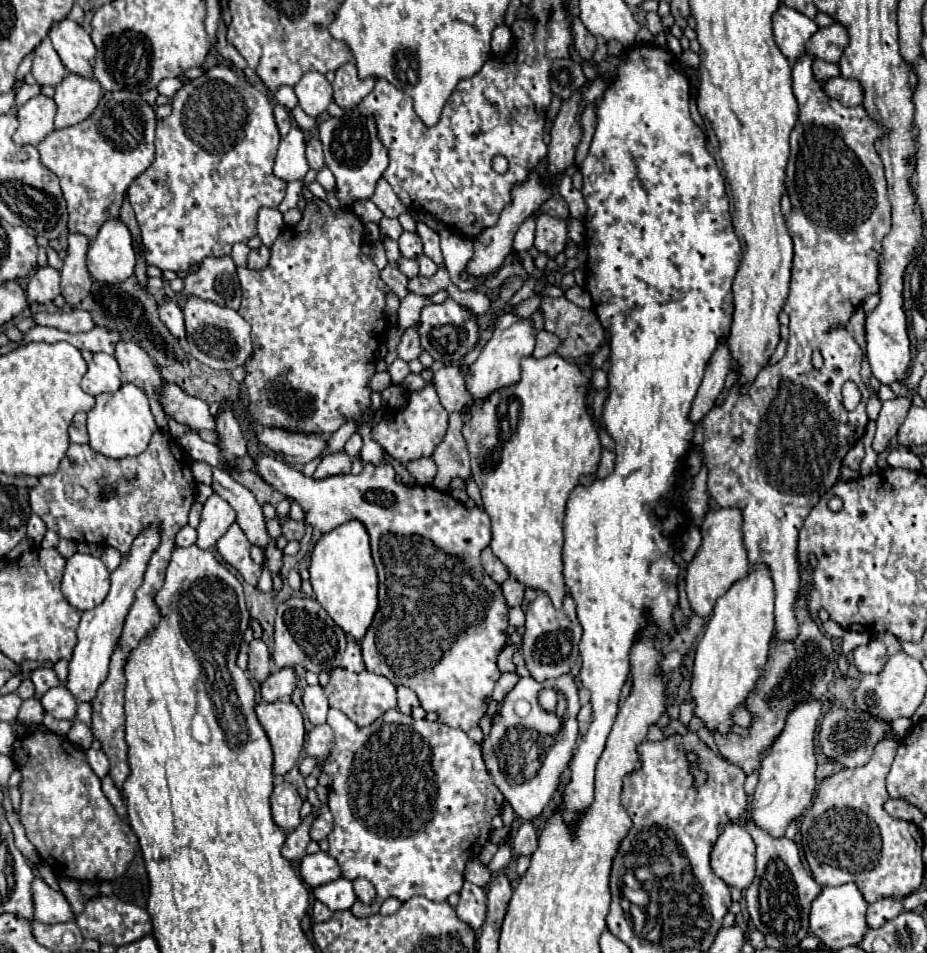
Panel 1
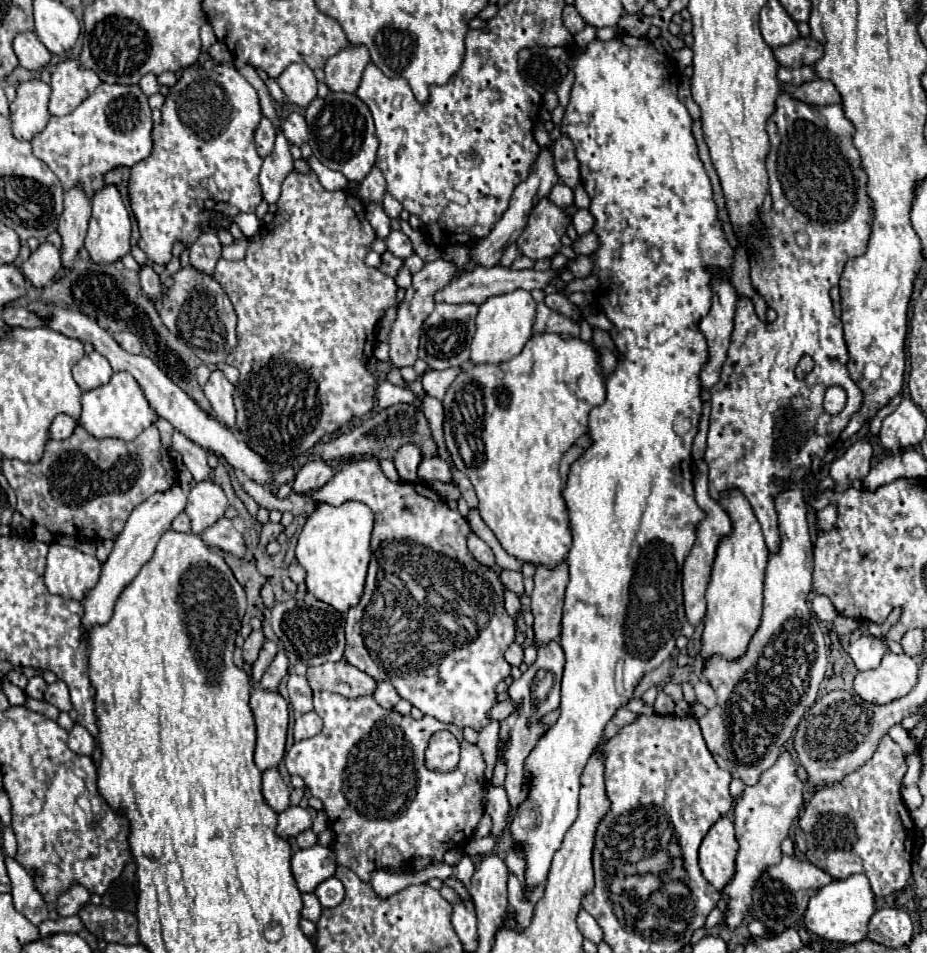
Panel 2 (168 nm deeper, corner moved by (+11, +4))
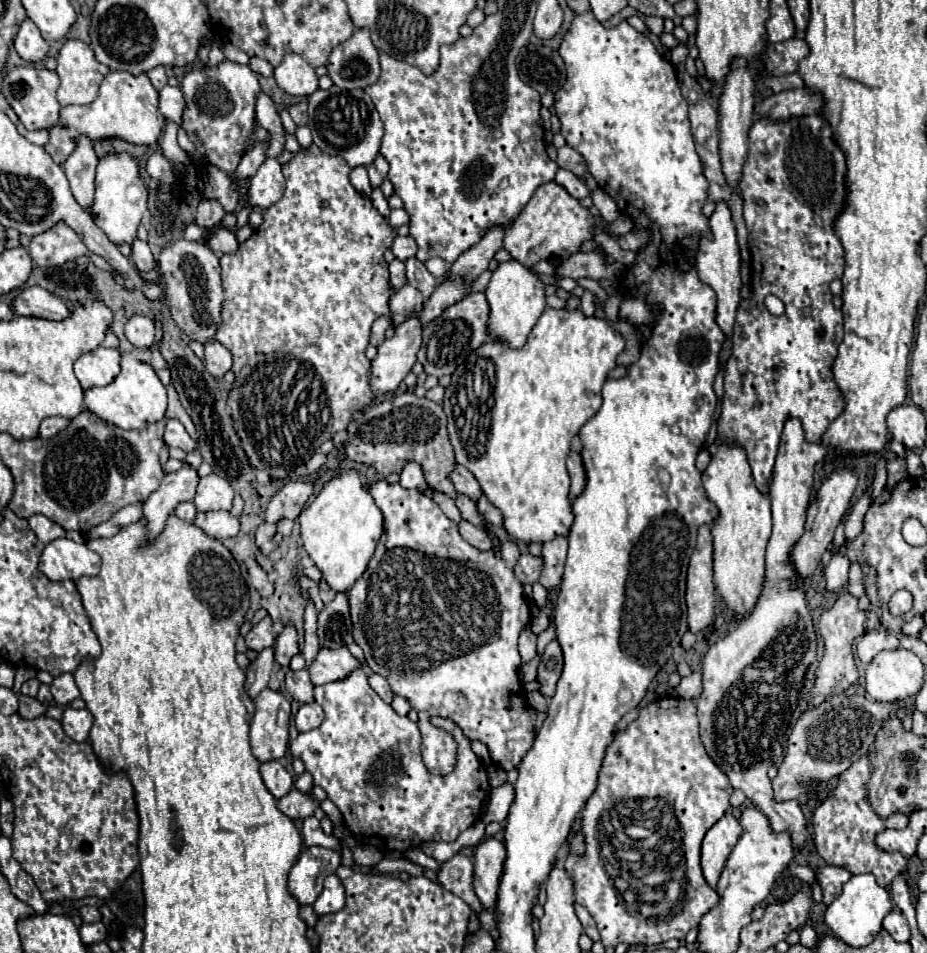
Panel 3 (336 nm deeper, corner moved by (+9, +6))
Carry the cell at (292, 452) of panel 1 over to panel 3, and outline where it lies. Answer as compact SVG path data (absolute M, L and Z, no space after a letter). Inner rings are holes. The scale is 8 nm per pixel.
M407 390L393 400L383 400L377 406L367 406L365 416L361 420L353 420L347 432L349 438L345 446L351 460L371 464L383 476L389 476L391 472L401 474L403 466L413 460L423 468L425 480L433 490L443 492L451 498L457 496L449 480L449 474L457 468L457 462L453 446L449 442L447 418L441 404L427 398L417 398L411 390Z

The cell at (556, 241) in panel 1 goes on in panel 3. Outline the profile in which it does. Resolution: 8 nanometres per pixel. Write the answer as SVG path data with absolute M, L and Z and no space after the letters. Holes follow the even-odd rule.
M547 182L535 190L517 220L505 228L503 248L515 260L531 268L539 260L567 260L571 254L581 250L585 240L593 240L595 234L603 232L605 226L607 222L601 216L591 216L591 212L583 208L579 200L573 198L561 184Z

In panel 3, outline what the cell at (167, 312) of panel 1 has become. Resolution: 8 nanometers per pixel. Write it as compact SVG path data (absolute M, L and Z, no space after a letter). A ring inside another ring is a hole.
M135 238L135 242L131 244L131 258L141 272L151 272L155 268L155 258L153 258L147 242L143 242L143 240Z

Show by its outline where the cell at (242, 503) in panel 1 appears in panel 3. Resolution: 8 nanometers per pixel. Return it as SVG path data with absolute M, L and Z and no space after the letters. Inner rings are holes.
M179 420L165 422L165 442L167 446L177 446L177 448L183 448L185 452L191 452L197 448L195 440L191 440L191 436L187 434L185 426Z

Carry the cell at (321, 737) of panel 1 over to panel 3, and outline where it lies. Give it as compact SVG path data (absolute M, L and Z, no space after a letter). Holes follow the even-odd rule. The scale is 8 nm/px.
M317 702L301 704L295 716L295 726L299 732L309 732L323 722L323 708Z

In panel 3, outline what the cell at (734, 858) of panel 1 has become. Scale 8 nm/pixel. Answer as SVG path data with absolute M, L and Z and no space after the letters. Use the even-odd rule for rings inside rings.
M727 812L705 834L703 846L701 846L701 868L703 868L705 880L711 888L717 886L717 880L727 862L727 856L731 854L733 846L737 844L741 832L743 832L741 824L733 818L731 812Z

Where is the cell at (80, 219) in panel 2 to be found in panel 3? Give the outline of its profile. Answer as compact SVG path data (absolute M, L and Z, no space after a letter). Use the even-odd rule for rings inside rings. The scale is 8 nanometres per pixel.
M89 136L75 138L75 144L77 144L77 148L65 160L63 170L65 170L67 178L69 178L71 192L73 192L75 200L87 212L91 212L93 194L95 194L95 168L97 168L99 158L97 158L97 154L93 150L93 142L89 140Z

